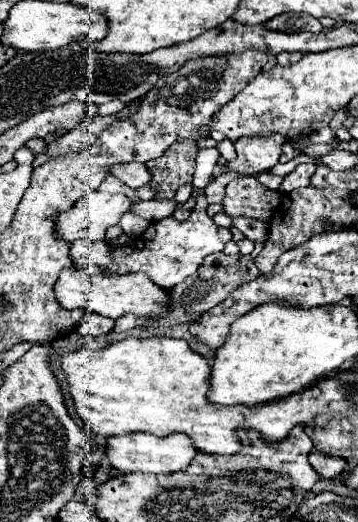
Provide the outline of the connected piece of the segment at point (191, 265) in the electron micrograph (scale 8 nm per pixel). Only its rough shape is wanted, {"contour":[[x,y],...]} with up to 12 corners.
{"contour":[[200,149],[186,221],[154,221],[116,257],[106,241],[74,241],[76,267],[146,273],[170,291],[232,239],[206,215],[218,149]]}

